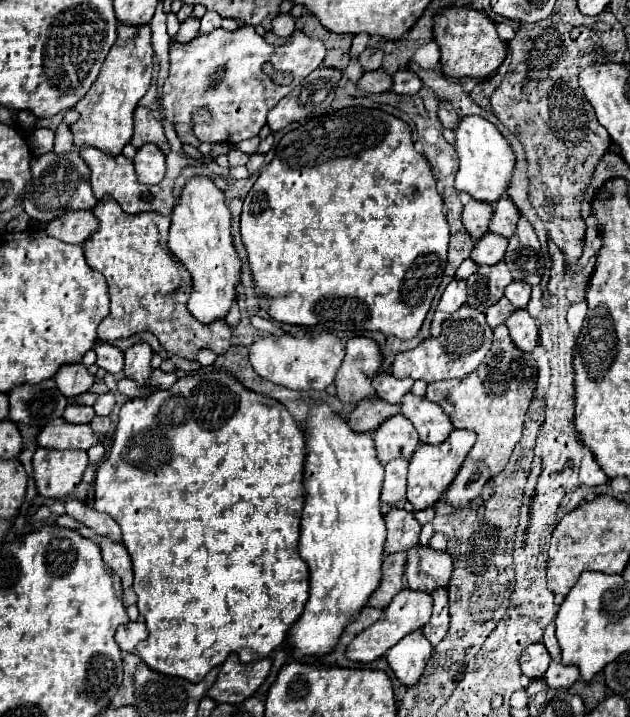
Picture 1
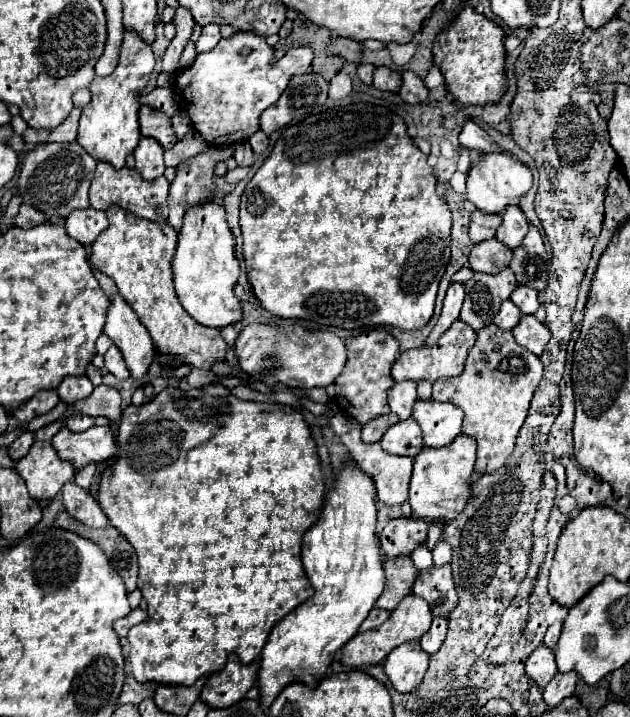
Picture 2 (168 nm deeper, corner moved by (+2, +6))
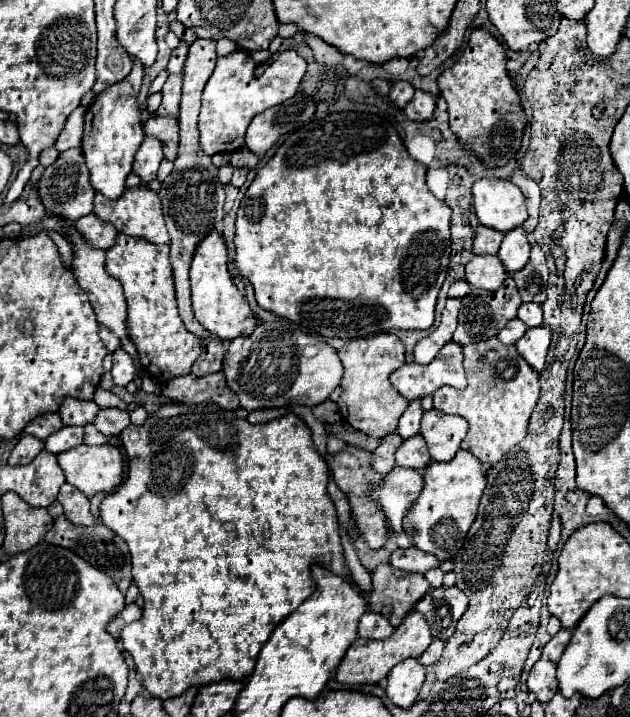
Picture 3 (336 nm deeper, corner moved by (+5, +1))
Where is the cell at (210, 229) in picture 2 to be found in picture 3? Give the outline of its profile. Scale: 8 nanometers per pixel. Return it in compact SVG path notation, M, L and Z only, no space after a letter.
M213 231L209 233L197 247L191 263L191 297L193 297L193 313L197 321L209 329L213 335L219 335L223 341L233 341L235 337L247 337L257 327L249 301L235 287L229 271L227 271L227 247L223 237Z

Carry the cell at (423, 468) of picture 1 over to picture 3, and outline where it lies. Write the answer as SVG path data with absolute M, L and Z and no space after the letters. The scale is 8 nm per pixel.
M459 451L453 463L433 461L425 469L425 487L417 503L405 515L405 531L417 543L417 549L433 553L439 561L453 559L455 553L463 547L469 527L477 517L479 499L483 495L485 485L485 469L481 461L469 451Z

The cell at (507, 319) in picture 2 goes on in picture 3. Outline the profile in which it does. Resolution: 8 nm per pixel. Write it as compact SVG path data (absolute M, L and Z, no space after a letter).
M513 319L513 321L509 321L509 323L499 331L497 337L499 337L501 343L513 345L513 343L517 343L517 341L525 335L525 331L527 331L525 323L521 323L521 319Z

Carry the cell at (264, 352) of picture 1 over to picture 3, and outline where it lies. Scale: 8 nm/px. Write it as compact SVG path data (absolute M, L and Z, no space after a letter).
M277 319L261 323L249 337L233 339L223 359L223 373L229 389L239 397L241 407L257 411L261 407L315 407L323 403L339 385L343 365L333 347L293 329L285 319Z

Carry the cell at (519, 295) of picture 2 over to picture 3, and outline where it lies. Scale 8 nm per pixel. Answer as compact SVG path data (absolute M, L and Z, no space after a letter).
M523 303L519 307L519 315L517 315L527 327L541 327L543 325L543 311L541 305L537 303Z

